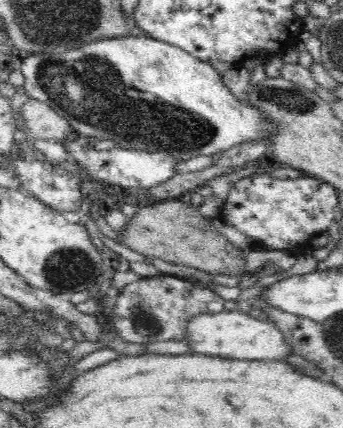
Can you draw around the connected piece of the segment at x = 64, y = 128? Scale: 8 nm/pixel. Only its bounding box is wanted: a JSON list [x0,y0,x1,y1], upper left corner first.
[21,97,72,141]

